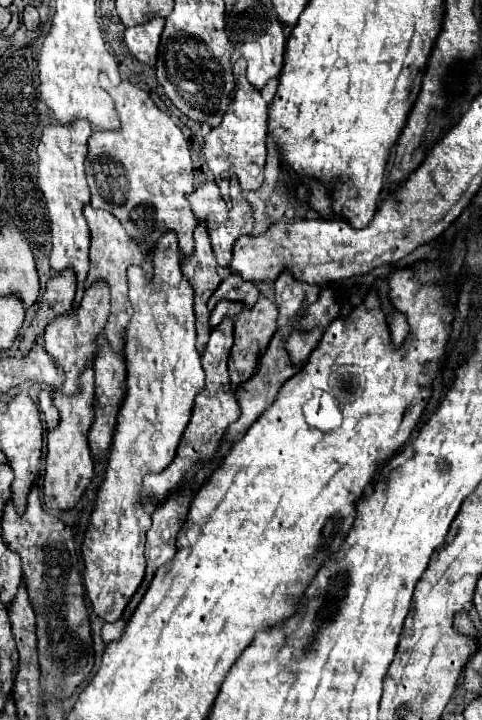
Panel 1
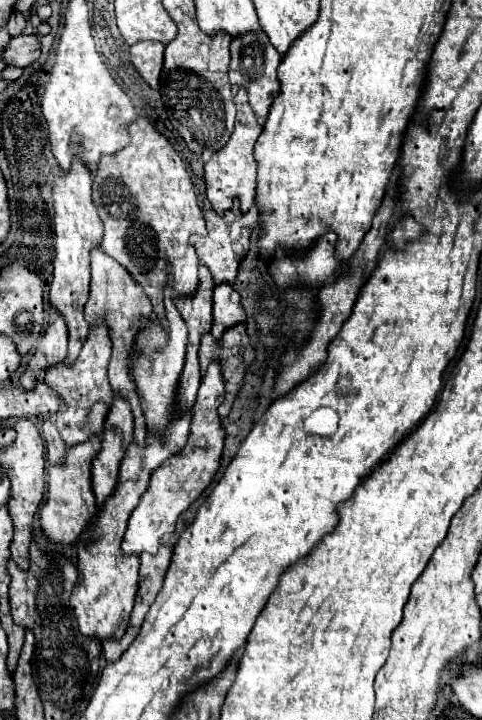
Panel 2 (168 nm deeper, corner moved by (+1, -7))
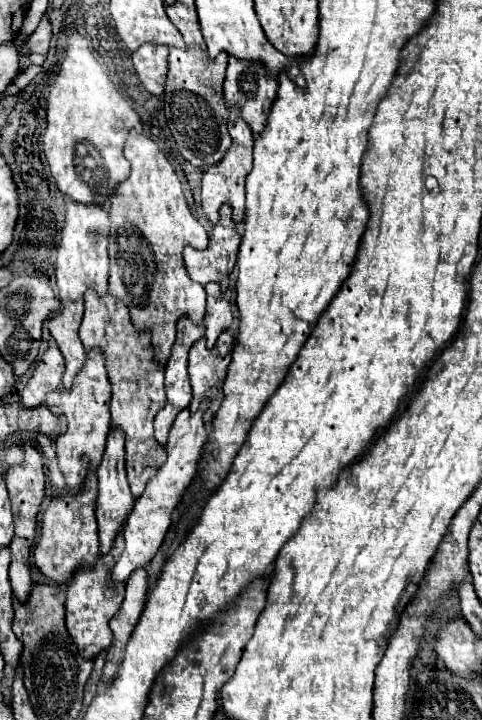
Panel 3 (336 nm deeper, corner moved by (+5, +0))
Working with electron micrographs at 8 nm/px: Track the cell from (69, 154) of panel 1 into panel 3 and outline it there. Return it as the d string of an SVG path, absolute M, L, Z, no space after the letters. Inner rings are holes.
M67 200L67 222L63 228L61 248L57 252L57 288L59 288L59 314L49 318L49 332L57 342L63 358L65 358L65 374L63 388L69 390L73 386L73 378L81 372L85 364L85 350L79 340L79 324L83 318L83 294L87 288L95 288L97 294L107 294L109 280L109 214L101 206L83 206L79 202Z

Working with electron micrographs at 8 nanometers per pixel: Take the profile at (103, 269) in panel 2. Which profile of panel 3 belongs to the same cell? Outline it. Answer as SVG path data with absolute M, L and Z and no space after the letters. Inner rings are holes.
M95 290L85 294L85 314L79 328L79 338L85 352L97 348L105 358L105 370L113 388L111 400L111 430L121 430L125 434L125 454L127 454L127 478L133 496L141 496L147 480L165 464L165 448L157 446L153 438L155 414L165 406L163 370L153 360L153 350L149 346L149 334L139 334L129 318L129 310L123 302L115 300L111 294L97 296Z

